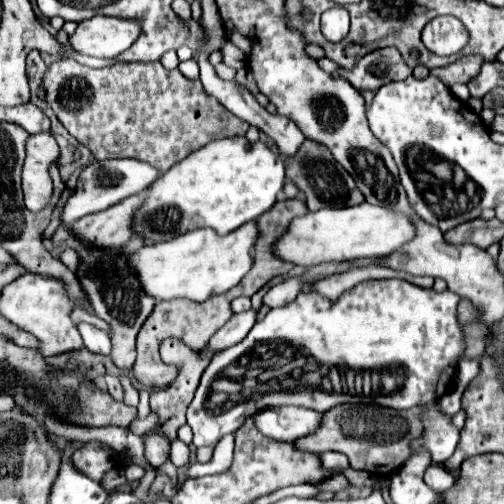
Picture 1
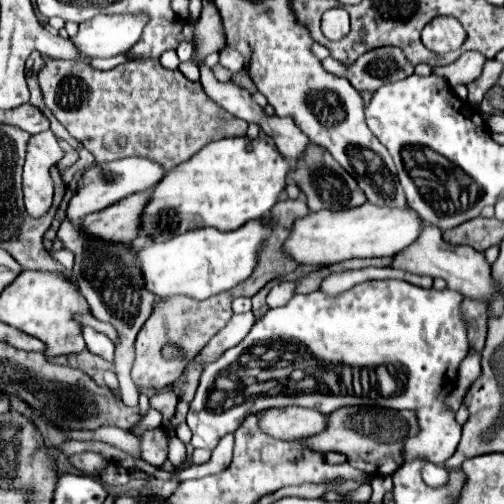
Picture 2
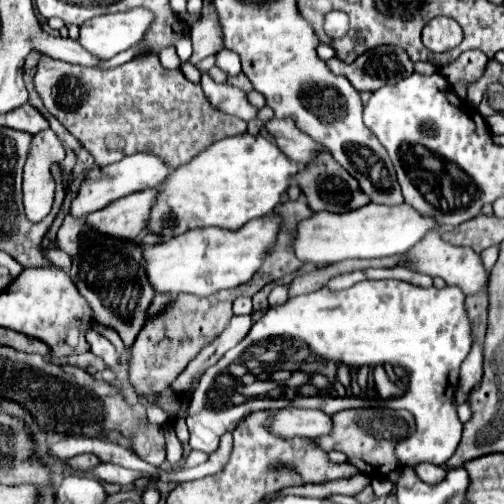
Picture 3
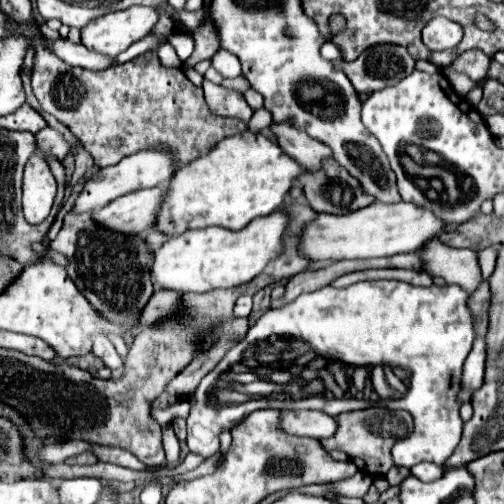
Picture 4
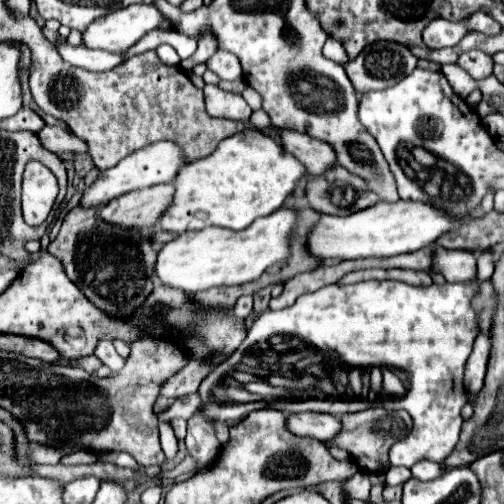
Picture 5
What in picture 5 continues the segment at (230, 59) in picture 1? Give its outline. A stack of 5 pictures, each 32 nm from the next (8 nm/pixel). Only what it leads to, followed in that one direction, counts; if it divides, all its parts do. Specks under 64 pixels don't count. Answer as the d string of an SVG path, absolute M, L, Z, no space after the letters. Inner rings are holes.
M218 50L208 62L206 68L212 70L220 80L240 80L242 78L242 68L238 56L232 56L232 52Z

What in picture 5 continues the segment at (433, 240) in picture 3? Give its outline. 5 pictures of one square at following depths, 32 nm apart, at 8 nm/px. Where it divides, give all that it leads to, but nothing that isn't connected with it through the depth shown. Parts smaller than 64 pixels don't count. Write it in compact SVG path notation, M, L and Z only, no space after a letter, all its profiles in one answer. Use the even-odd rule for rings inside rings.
M434 250L434 264L446 282L472 282L476 278L476 256L468 250Z

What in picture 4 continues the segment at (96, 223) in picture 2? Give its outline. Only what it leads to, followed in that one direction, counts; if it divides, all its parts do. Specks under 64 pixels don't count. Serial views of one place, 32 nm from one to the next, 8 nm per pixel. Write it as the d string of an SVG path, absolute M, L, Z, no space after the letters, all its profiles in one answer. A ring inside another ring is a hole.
M154 186L154 188L144 188L144 190L136 190L130 192L126 196L120 196L116 200L112 200L110 204L106 204L104 208L94 212L94 220L98 224L108 226L110 230L116 232L124 232L124 234L140 234L152 250L161 247L169 237L158 230L154 230L153 226L156 224L156 210L160 210L160 204L164 202L164 196L168 194L168 186Z

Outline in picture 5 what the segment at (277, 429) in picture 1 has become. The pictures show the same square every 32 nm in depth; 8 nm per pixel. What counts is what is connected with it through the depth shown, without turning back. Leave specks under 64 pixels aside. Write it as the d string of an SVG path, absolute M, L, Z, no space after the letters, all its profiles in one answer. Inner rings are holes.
M302 412L302 414L288 414L286 426L296 436L308 436L320 442L328 442L330 438L336 438L340 434L342 420L332 414Z

